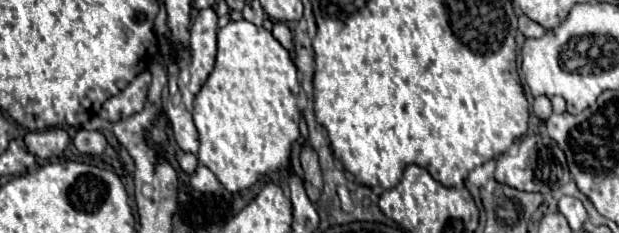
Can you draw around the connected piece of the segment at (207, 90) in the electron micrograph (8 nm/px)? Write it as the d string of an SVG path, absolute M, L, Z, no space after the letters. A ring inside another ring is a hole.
M247 20L229 22L217 32L217 62L207 82L193 100L193 122L199 132L199 164L207 166L229 190L239 192L255 184L265 174L289 164L289 154L299 138L299 108L293 90L299 90L297 68L289 52L273 34Z

